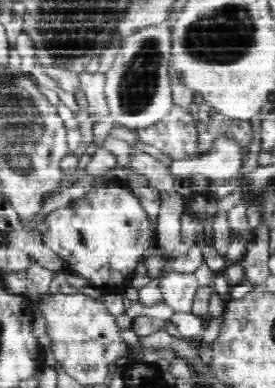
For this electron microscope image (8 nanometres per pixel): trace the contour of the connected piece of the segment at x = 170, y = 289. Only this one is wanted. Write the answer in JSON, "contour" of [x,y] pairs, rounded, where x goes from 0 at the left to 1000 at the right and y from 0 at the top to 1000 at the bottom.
{"contour":[[[625,696],[585,722],[593,776],[625,791],[629,804],[691,804],[716,742],[705,701],[647,704]]]}

